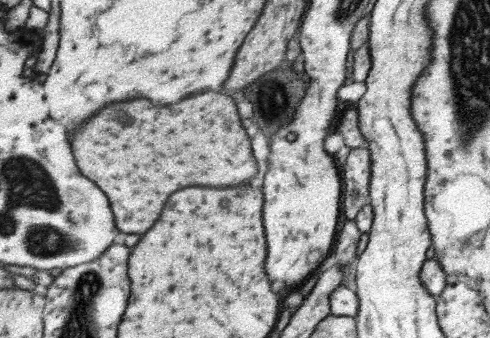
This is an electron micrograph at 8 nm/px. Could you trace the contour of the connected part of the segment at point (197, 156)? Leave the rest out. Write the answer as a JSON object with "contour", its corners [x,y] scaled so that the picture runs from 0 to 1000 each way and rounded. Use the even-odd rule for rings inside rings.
{"contour":[[[408,275],[359,311],[318,317],[298,293],[204,322],[145,405],[155,482],[224,589],[249,698],[298,689],[327,642],[343,583],[388,547],[478,553],[522,518],[510,411],[490,370],[473,287]]]}

